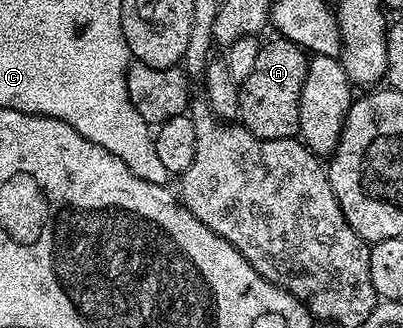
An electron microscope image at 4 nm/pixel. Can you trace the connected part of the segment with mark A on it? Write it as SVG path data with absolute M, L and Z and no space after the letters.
M288 40L265 42L259 56L255 56L255 68L251 76L240 83L239 122L257 138L279 140L292 138L300 131L299 104L303 92L303 80L307 76L309 58L306 51Z

